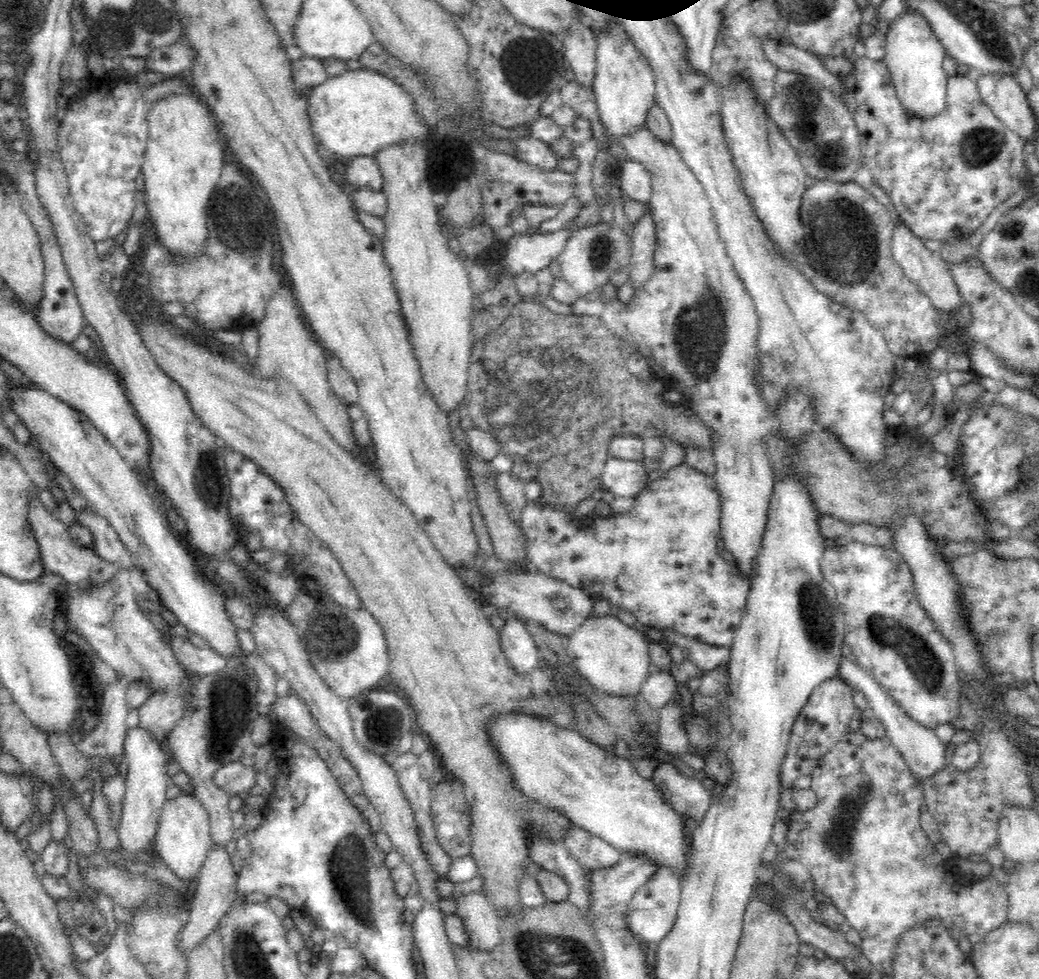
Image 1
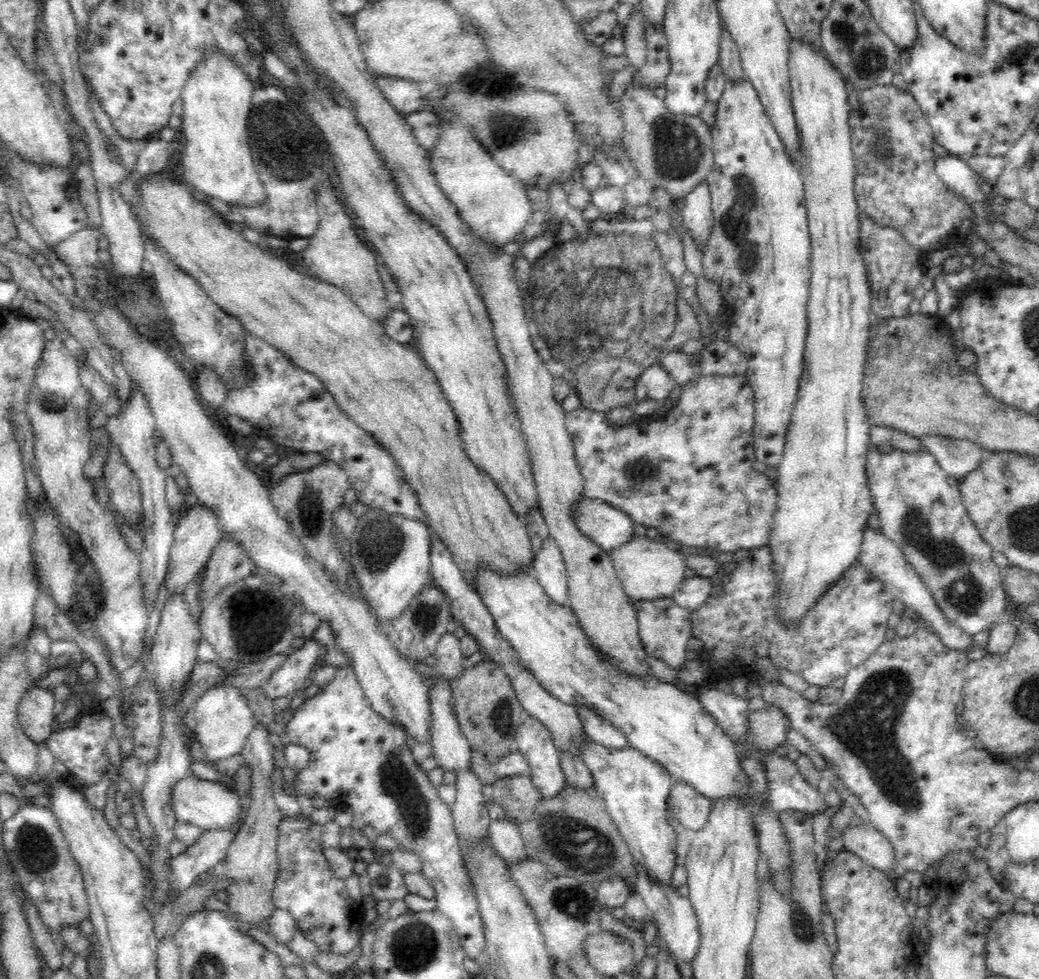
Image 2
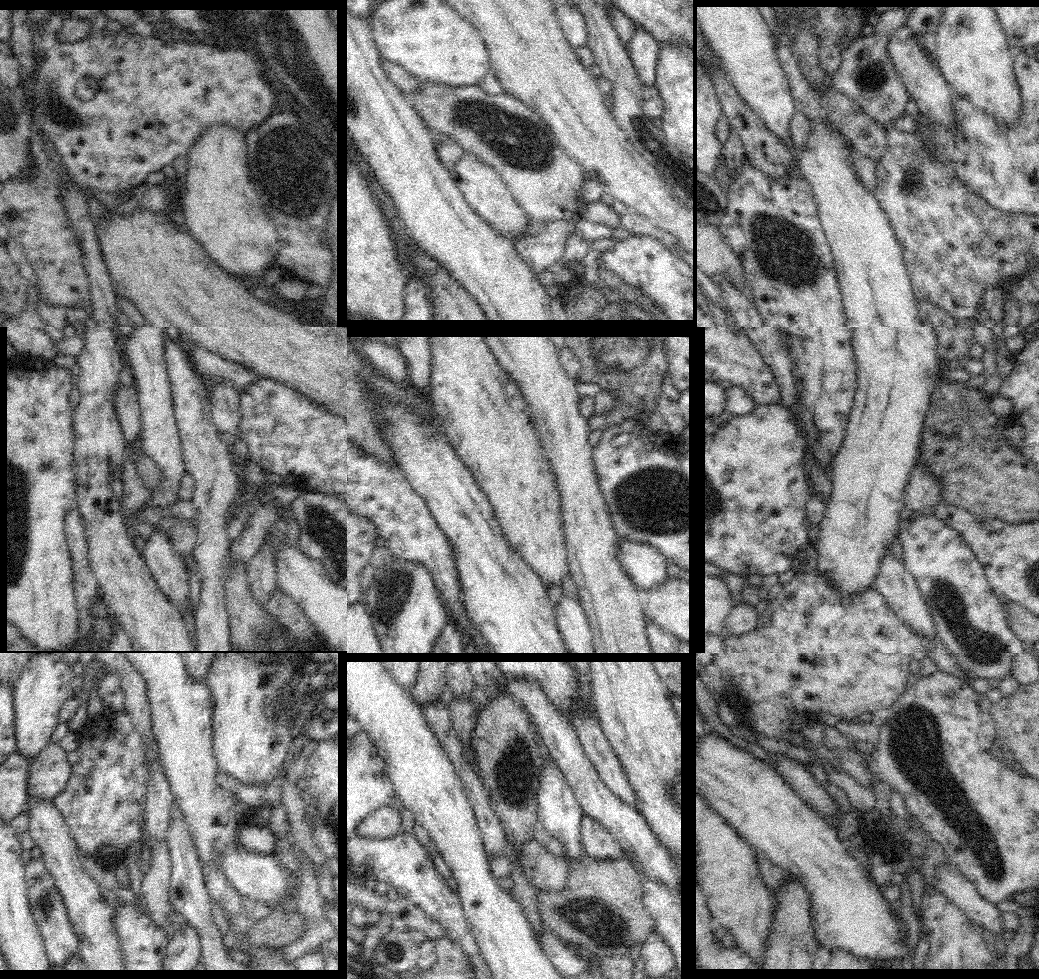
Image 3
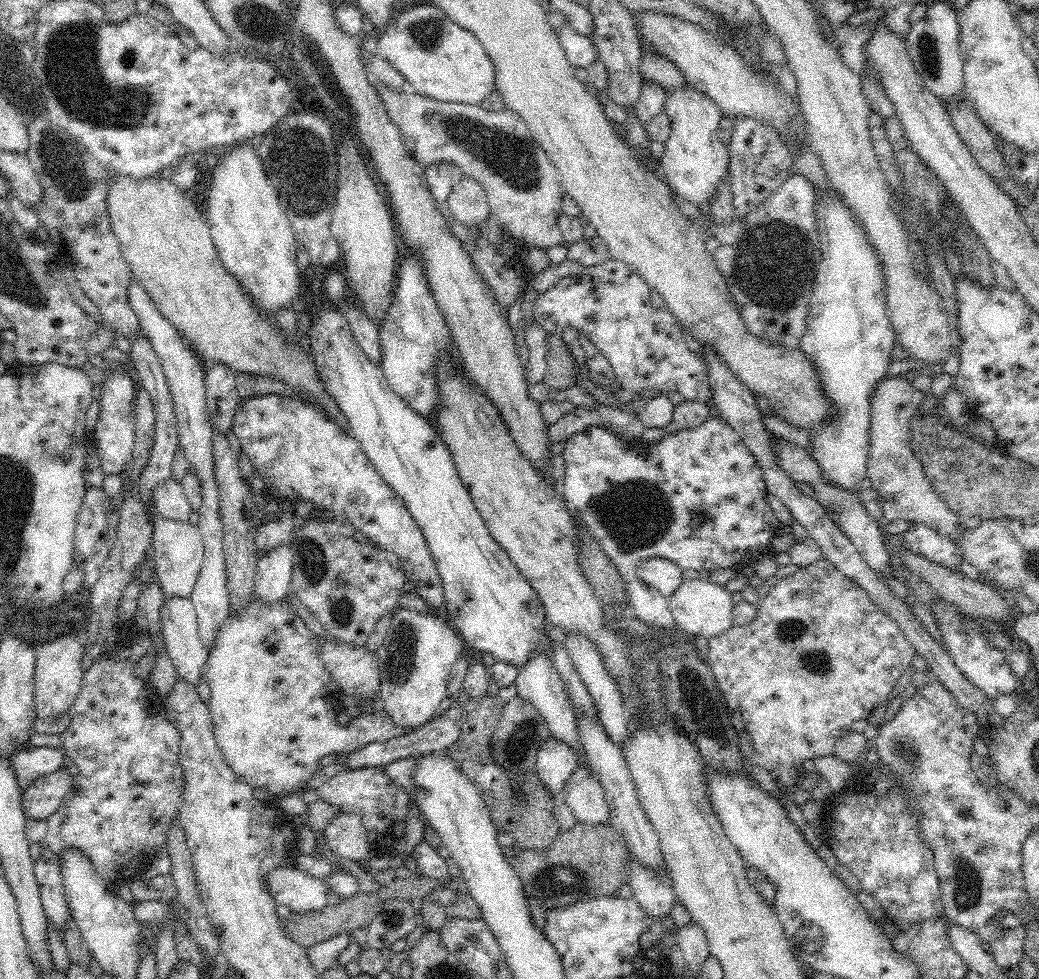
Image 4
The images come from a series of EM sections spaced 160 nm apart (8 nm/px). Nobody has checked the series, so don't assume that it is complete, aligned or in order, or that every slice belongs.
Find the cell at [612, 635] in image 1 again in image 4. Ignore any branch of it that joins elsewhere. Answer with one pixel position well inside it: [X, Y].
[702, 609]

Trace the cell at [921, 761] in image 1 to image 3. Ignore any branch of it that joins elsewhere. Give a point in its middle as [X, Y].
[899, 588]

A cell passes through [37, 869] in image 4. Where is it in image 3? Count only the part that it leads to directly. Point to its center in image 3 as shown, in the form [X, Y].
[47, 906]

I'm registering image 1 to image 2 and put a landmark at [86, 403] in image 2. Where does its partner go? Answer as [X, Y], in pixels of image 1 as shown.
[48, 519]

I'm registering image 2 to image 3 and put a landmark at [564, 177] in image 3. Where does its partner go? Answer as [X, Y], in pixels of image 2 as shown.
[561, 159]

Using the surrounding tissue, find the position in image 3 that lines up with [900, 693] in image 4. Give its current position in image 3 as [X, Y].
[906, 692]

